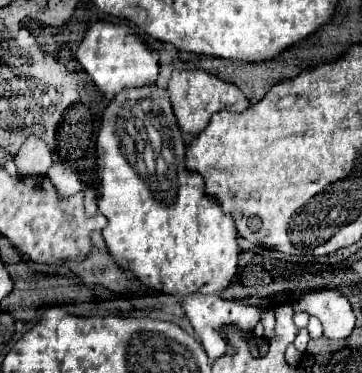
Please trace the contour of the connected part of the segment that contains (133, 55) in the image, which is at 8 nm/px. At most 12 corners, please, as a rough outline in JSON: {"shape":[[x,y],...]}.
{"shape":[[92,23],[76,59],[106,95],[158,77],[124,23]]}

